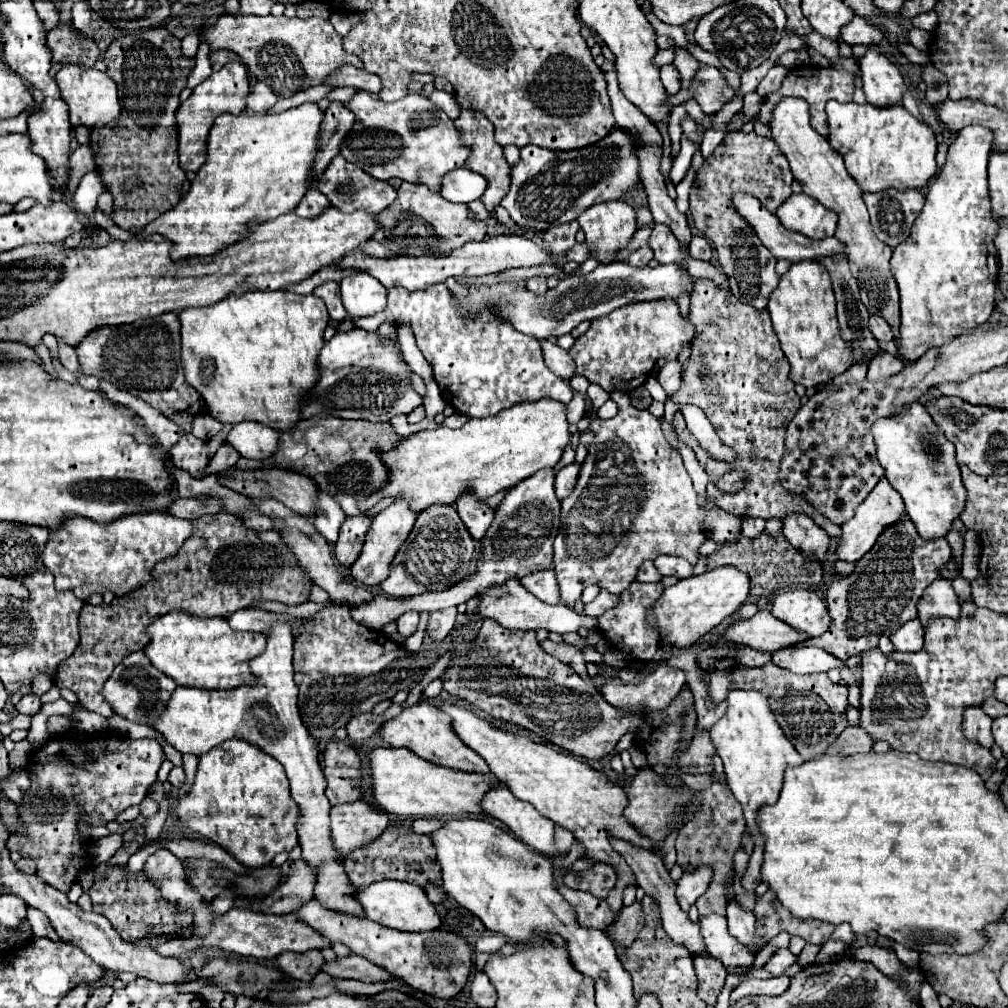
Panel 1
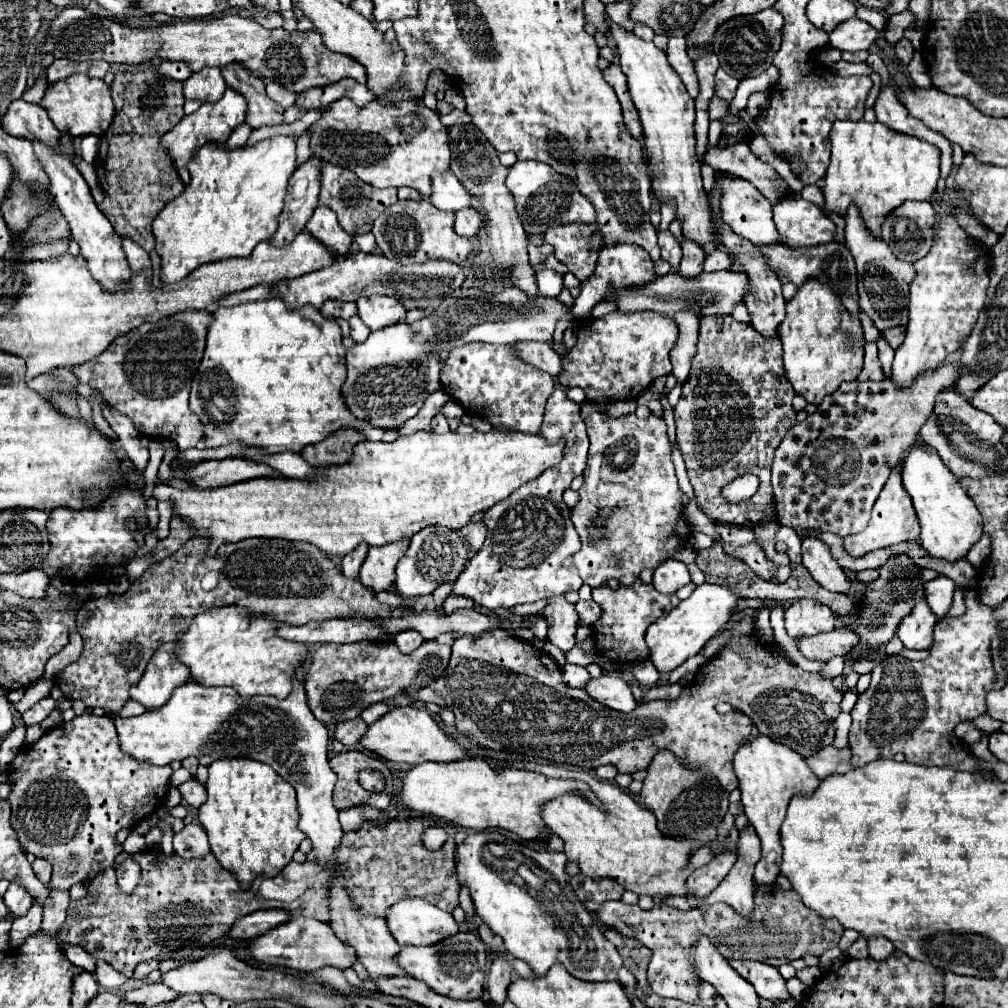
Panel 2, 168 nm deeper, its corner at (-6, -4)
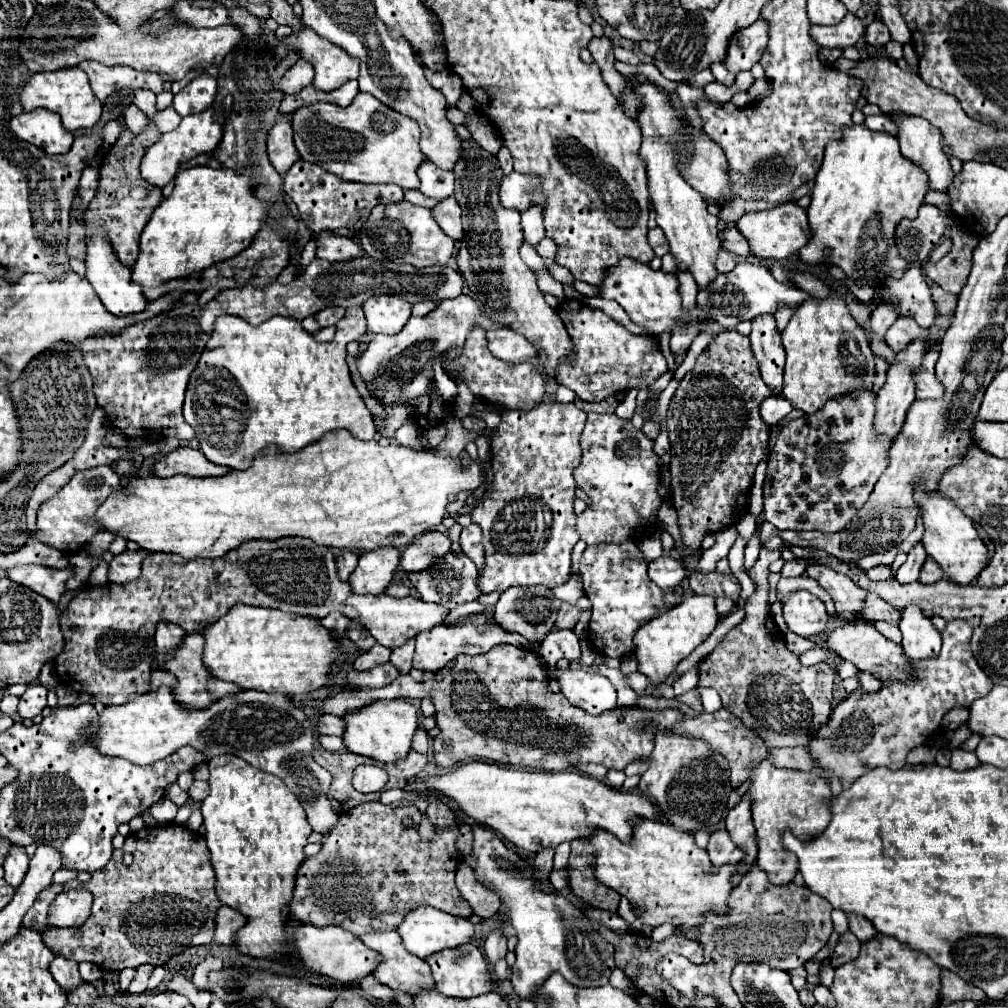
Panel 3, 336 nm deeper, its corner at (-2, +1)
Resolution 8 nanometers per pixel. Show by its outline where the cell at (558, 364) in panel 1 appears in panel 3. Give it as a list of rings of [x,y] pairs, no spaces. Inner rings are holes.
[[[514,330],[488,332],[486,338],[488,338],[490,352],[500,360],[520,364],[520,362],[530,362],[538,358],[532,342],[528,342],[524,336],[516,334]]]

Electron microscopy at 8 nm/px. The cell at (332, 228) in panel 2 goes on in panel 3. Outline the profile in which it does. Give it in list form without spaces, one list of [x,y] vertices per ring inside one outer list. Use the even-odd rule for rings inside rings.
[[[322,230],[322,232],[314,234],[314,240],[318,246],[316,258],[328,260],[328,262],[342,262],[342,260],[356,258],[356,256],[364,254],[364,250],[352,238],[332,234],[330,230]]]

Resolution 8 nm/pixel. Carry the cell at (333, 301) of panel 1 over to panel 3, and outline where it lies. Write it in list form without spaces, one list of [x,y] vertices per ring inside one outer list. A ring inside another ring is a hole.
[[[330,306],[330,308],[320,310],[320,312],[316,314],[316,320],[320,322],[320,326],[336,326],[342,316],[344,316],[344,308]]]

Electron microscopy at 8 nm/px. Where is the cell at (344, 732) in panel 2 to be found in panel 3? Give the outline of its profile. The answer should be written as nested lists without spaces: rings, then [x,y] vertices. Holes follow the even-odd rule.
[[[322,714],[318,720],[318,732],[320,734],[332,734],[332,736],[344,736],[346,722],[342,716],[334,714]]]

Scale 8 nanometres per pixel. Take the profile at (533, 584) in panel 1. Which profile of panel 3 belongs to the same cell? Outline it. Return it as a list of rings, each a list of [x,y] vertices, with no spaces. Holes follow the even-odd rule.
[[[552,628],[548,632],[548,636],[544,638],[544,642],[538,648],[540,660],[548,666],[548,670],[552,672],[556,662],[560,658],[566,660],[576,660],[580,658],[580,644],[578,644],[578,636],[574,634],[574,630],[560,630],[560,628]]]

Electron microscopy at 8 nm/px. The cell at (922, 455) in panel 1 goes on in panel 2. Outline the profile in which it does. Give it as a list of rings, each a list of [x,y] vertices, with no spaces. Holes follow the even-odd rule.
[[[918,441],[904,459],[902,483],[912,497],[914,509],[920,519],[920,547],[928,555],[946,559],[950,563],[964,559],[972,545],[982,537],[982,515],[978,513],[972,499],[968,499],[966,491],[960,487],[956,475],[952,475],[952,471],[944,467],[936,451]]]

